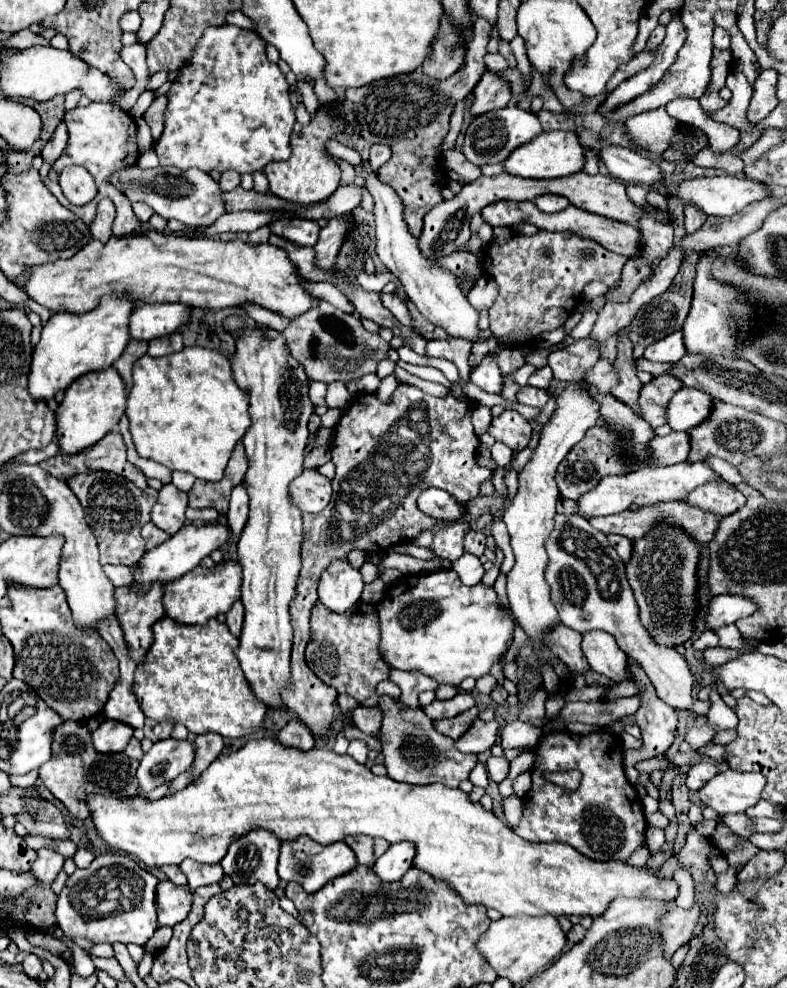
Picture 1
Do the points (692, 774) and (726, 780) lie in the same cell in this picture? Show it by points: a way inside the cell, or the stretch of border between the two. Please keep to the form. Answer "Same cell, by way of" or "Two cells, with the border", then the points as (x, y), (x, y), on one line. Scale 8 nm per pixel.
Two cells, with the border (699, 792), (699, 789), (707, 781), (710, 781), (720, 772)

